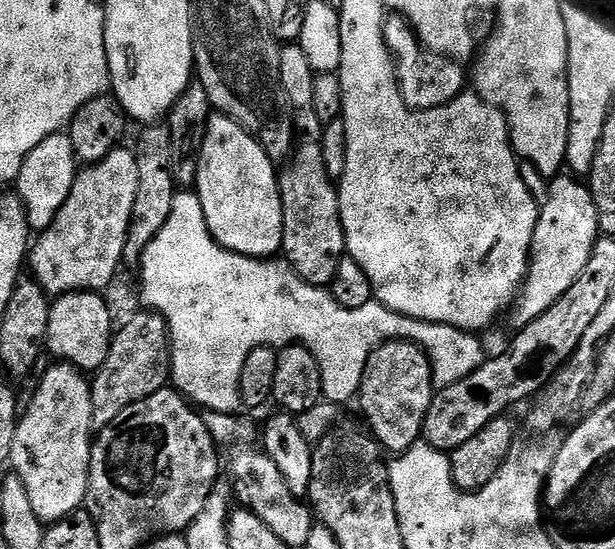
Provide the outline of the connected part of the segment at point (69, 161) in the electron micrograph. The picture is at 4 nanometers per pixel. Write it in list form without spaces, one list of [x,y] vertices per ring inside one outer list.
[[[66,131],[52,135],[44,143],[40,143],[36,151],[26,156],[16,174],[16,192],[22,199],[22,206],[26,208],[26,218],[31,230],[47,229],[52,219],[56,219],[60,207],[64,207],[64,199],[68,199],[72,191],[74,178],[79,172],[80,162],[74,156],[72,139]]]

